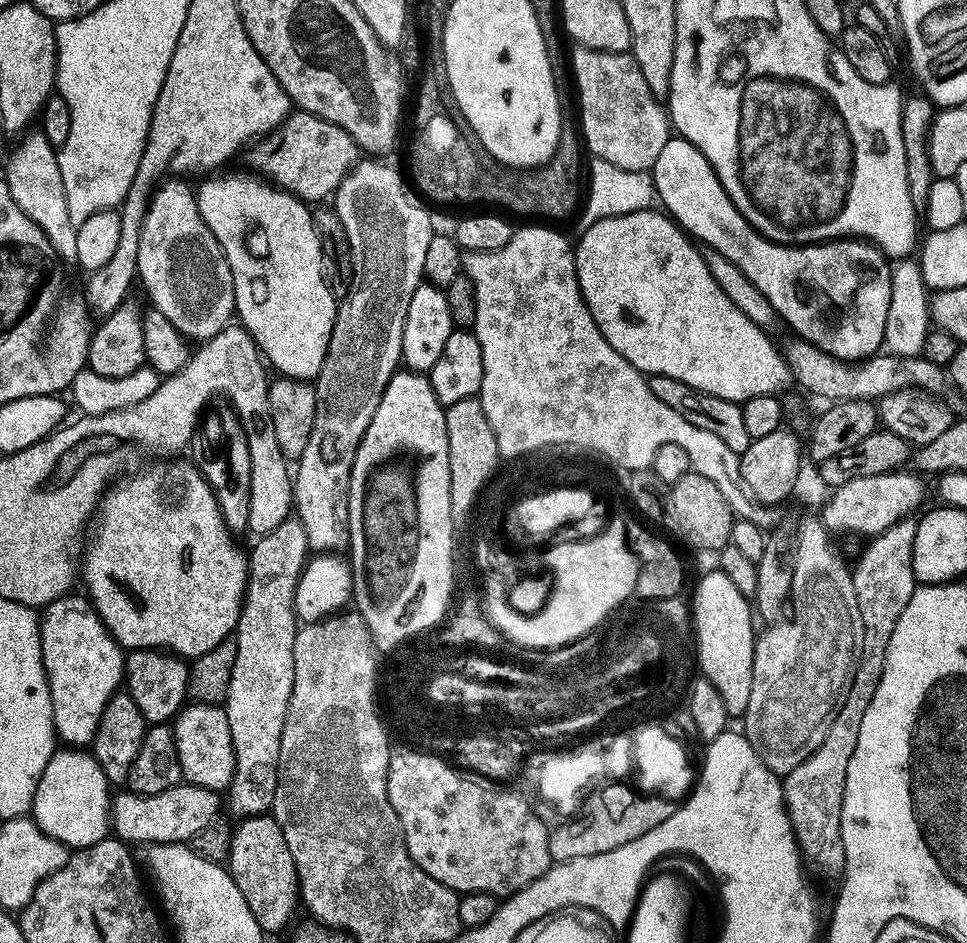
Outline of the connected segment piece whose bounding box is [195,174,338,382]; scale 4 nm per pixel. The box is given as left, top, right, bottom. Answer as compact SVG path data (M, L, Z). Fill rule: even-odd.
M220 174L220 184L207 184L205 179L199 181L199 185L204 188L204 192L195 189L196 201L198 202L198 210L202 214L202 218L206 222L206 226L210 226L210 230L214 234L214 238L218 242L218 246L224 251L226 262L230 266L230 274L234 284L234 302L236 303L236 316L240 327L244 328L254 338L254 342L260 348L260 354L265 361L273 369L277 368L279 375L284 378L294 380L315 381L318 373L322 370L322 362L326 358L326 350L330 346L330 334L334 330L334 322L336 321L336 310L338 307L337 297L332 295L332 291L328 288L328 283L324 280L324 267L322 266L322 250L318 246L318 234L314 230L314 222L312 221L312 212L309 205L305 201L299 200L297 196L291 196L283 188L277 188L276 185L264 178L257 178L251 175L249 180L226 180Z

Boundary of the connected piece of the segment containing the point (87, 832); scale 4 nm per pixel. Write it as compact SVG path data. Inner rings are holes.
M64 746L53 752L50 762L46 762L46 770L42 770L42 778L34 790L32 799L31 819L35 820L50 838L62 842L70 850L85 848L94 842L105 839L110 832L110 809L114 799L110 785L102 766L98 766L91 751L77 750L72 746Z

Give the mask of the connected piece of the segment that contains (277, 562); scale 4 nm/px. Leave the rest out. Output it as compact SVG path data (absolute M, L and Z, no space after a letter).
M299 518L284 520L282 526L270 530L266 535L259 537L255 543L252 552L250 548L248 589L244 593L244 605L234 633L238 646L238 658L234 658L234 674L230 674L230 690L226 701L230 734L236 751L234 778L232 785L226 790L226 804L227 807L228 804L232 807L236 818L265 815L274 802L274 790L278 786L282 730L294 686L294 638L298 631L296 587L310 556L304 523Z

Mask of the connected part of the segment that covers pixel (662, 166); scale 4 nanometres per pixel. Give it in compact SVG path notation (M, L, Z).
M676 134L666 142L666 146L660 151L658 160L654 162L650 169L652 185L656 187L656 195L659 203L662 205L663 211L671 216L693 241L699 242L704 248L713 248L718 254L722 254L723 258L729 259L757 287L758 290L769 300L770 305L777 312L779 319L784 324L788 323L793 333L801 336L803 340L808 340L814 346L818 346L830 356L835 356L837 360L845 362L863 362L869 356L877 355L881 351L882 345L885 343L886 337L886 314L890 310L890 290L892 289L892 264L889 257L885 256L875 244L870 244L866 240L859 238L841 238L839 240L825 240L822 244L775 244L774 241L766 239L762 234L758 234L758 230L754 230L750 226L750 222L746 222L746 218L742 218L742 214L734 206L734 202L730 202L730 198L726 194L726 190L722 186L722 182L718 178L718 174L710 166L710 162L706 158L706 154L702 154L702 150L698 146L694 146L690 141L684 139L683 136Z

